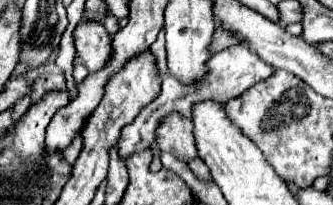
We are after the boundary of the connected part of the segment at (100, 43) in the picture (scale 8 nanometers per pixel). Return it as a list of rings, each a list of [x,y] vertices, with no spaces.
[[[79,23],[75,29],[75,49],[77,59],[85,63],[89,73],[97,73],[113,53],[111,35],[101,23]]]

